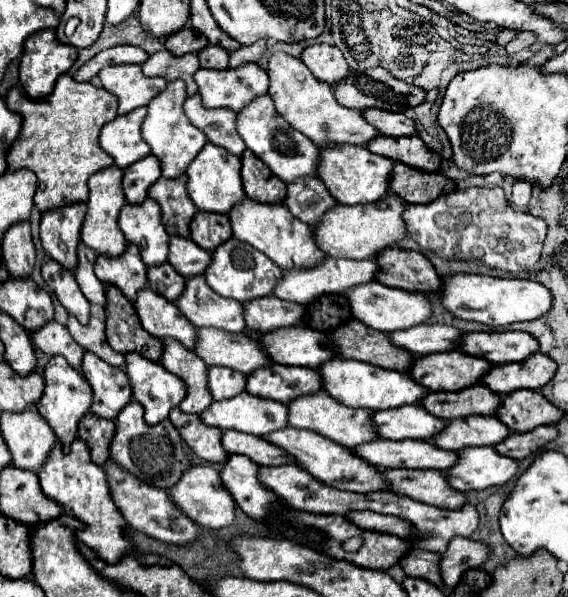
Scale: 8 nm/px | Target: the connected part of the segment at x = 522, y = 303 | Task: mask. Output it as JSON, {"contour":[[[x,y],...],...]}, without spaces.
{"contour":[[[452,274],[444,278],[442,304],[462,320],[476,320],[488,326],[506,326],[512,322],[528,322],[546,316],[552,308],[552,292],[534,280],[492,278],[478,274]]]}

